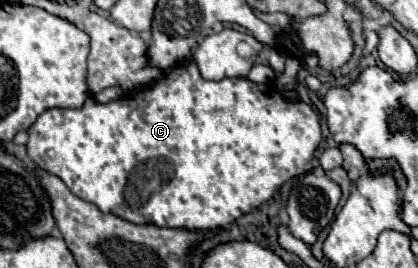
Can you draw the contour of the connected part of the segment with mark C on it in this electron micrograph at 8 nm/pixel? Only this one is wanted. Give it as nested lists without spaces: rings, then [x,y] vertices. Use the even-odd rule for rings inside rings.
[[[193,62],[185,64],[163,72],[153,88],[139,90],[139,94],[123,96],[107,104],[99,104],[89,96],[81,108],[49,108],[39,114],[35,124],[27,130],[29,140],[25,148],[29,158],[39,168],[59,176],[81,200],[95,204],[103,212],[115,214],[133,224],[155,224],[183,230],[209,230],[233,224],[239,216],[253,212],[267,202],[289,178],[317,168],[313,152],[321,142],[321,124],[313,106],[301,100],[287,100],[275,88],[265,90],[249,78],[209,82],[201,78]],[[149,158],[171,160],[171,180],[167,180],[147,204],[139,206],[137,212],[125,202],[123,190],[127,176],[137,162]]]

